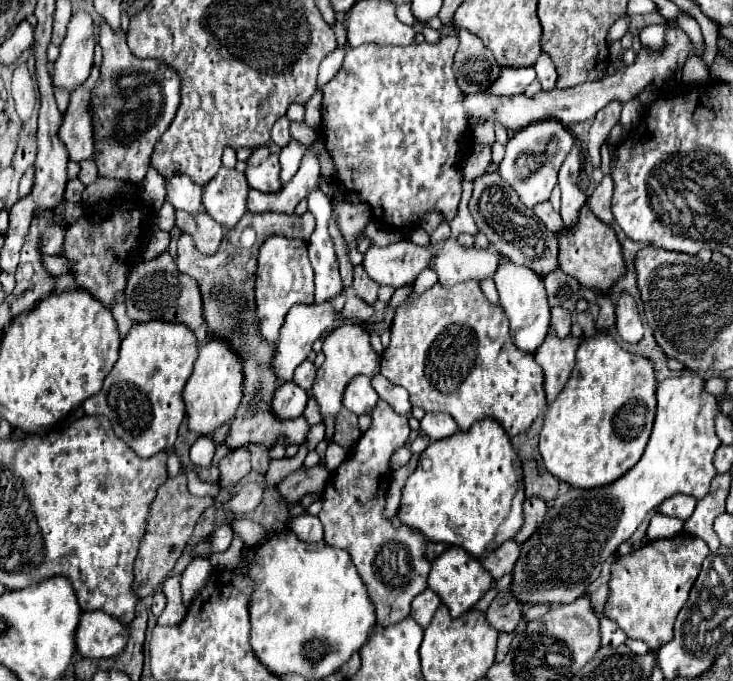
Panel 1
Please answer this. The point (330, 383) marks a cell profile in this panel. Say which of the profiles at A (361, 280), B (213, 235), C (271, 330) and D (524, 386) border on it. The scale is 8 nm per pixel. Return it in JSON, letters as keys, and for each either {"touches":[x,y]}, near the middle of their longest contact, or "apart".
{"A":"apart","B":"apart","C":"apart","D":{"touches":[379,364]}}

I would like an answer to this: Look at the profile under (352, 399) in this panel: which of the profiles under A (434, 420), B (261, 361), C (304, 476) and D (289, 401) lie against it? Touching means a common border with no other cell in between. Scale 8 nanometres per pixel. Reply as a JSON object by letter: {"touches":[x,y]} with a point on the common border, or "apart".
{"A":"apart","B":"apart","C":"apart","D":"apart"}

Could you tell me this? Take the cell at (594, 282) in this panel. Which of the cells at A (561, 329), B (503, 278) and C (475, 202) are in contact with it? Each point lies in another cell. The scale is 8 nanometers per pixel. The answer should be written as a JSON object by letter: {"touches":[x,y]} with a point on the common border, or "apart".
{"A":"apart","B":"apart","C":{"touches":[558,251]}}

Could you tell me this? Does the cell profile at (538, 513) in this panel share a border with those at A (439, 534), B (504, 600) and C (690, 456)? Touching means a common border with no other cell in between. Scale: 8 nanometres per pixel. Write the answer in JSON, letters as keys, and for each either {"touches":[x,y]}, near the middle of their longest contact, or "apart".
{"A":{"touches":[522,519]},"B":"apart","C":{"touches":[539,526]}}

